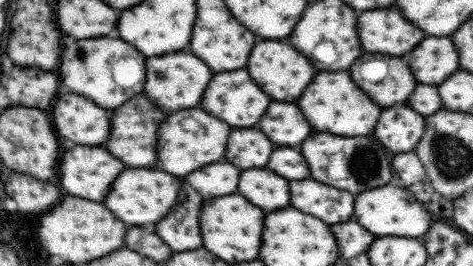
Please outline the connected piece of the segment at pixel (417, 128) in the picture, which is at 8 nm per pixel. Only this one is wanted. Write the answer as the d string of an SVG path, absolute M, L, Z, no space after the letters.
M391 107L381 113L375 137L391 153L414 150L425 131L425 117L409 107Z

